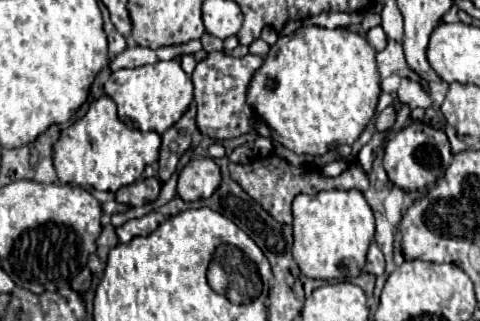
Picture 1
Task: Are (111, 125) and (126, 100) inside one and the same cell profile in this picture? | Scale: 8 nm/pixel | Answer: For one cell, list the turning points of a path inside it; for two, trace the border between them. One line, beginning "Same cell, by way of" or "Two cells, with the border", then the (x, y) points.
Two cells, with the border (102, 93), (110, 96), (115, 101), (119, 120), (125, 126), (143, 132), (157, 132), (157, 134), (161, 135)

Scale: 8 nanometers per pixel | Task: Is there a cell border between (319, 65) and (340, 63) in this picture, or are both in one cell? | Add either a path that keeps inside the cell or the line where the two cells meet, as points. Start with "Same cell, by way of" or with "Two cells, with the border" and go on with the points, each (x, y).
Same cell, by way of (328, 55)

